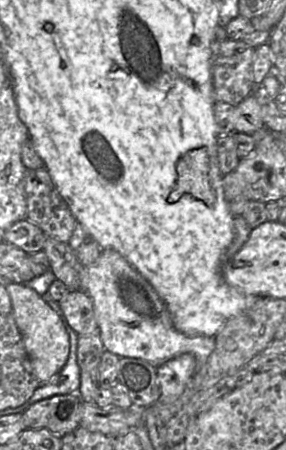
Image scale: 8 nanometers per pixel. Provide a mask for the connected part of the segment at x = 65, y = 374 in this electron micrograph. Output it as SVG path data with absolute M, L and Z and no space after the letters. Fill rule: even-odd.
M63 312L56 313L69 337L69 355L63 368L47 383L40 384L28 401L21 405L21 414L34 403L57 395L77 392L80 386L80 369L77 364L78 335L69 326ZM50 383L50 386L49 386Z

